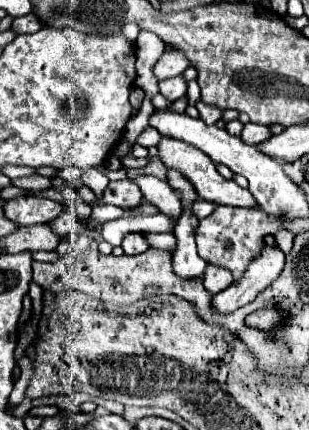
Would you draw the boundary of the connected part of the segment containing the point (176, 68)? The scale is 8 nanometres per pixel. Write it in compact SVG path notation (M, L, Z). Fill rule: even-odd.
M167 50L155 64L153 68L153 74L155 78L161 82L161 80L167 80L167 78L175 78L179 76L185 68L189 66L189 60L179 52L179 50Z

